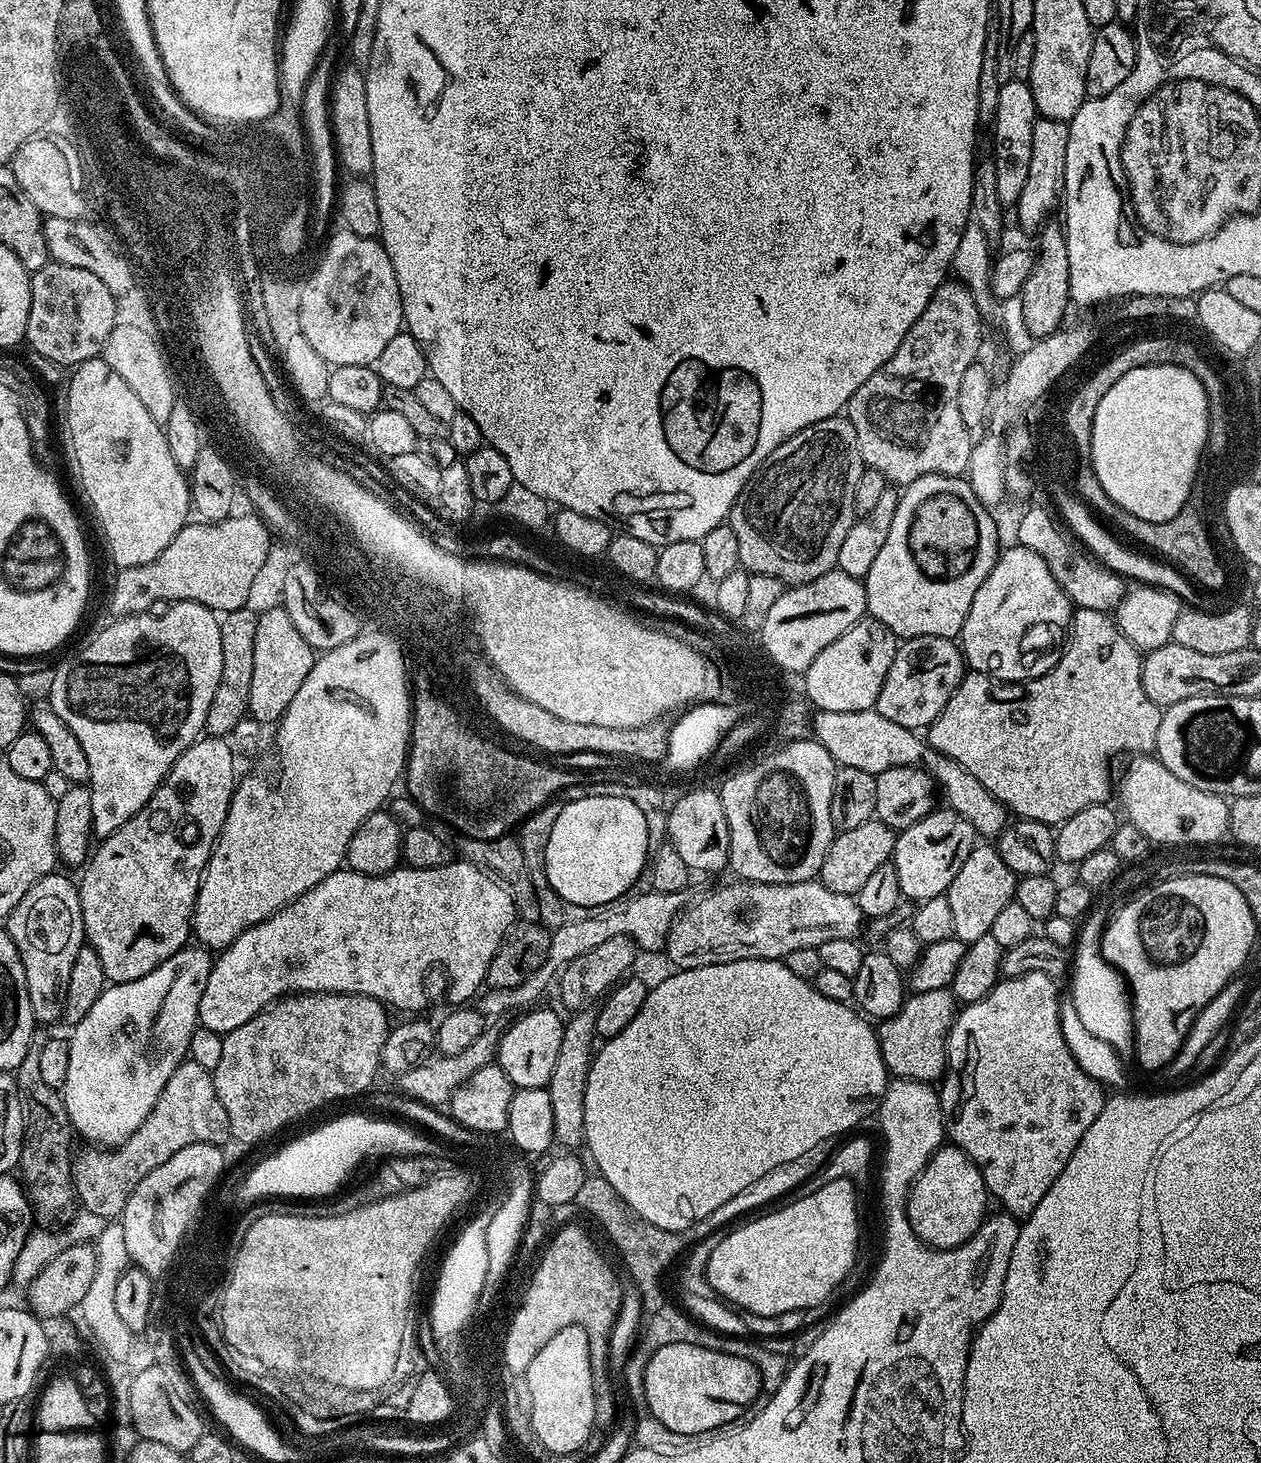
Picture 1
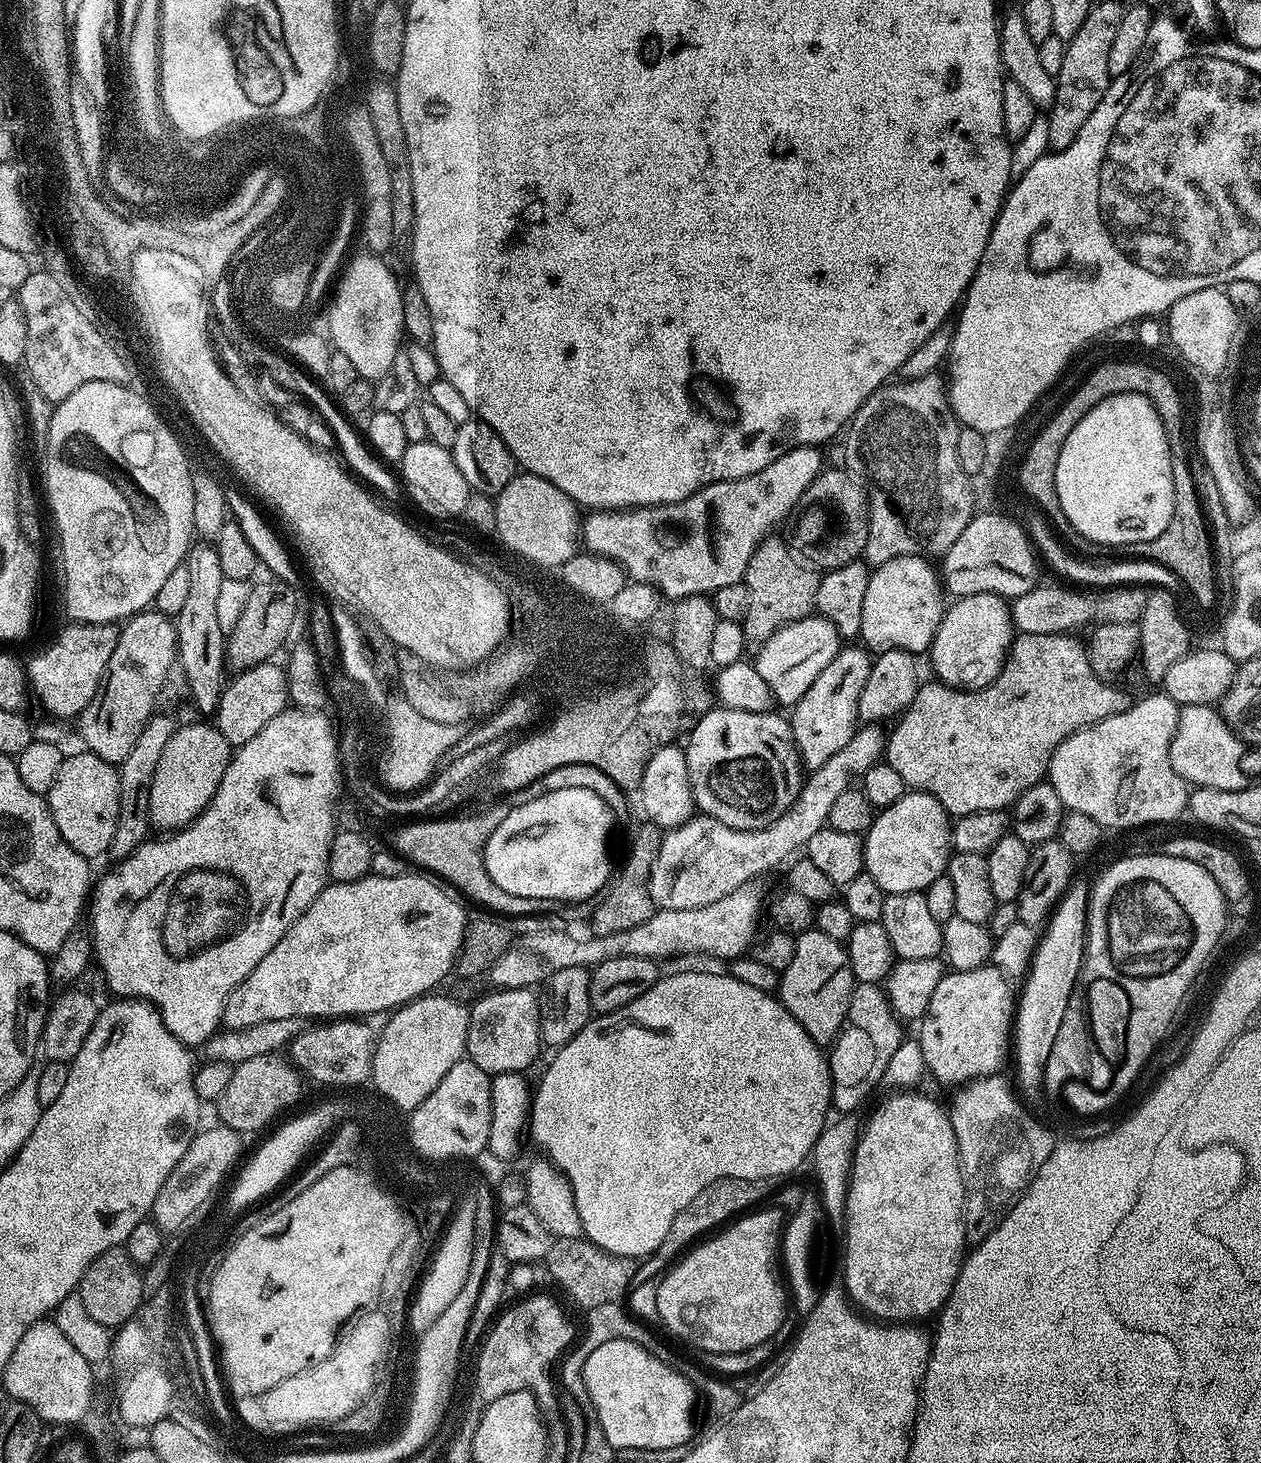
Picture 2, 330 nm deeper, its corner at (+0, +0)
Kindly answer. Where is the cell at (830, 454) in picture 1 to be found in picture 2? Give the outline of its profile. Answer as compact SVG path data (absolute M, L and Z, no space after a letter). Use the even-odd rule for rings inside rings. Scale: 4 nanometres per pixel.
M766 539L758 546L758 550L754 550L742 581L750 590L750 610L746 610L746 618L742 621L744 639L749 645L762 645L782 626L813 615L820 576L811 567L799 566L800 568L796 568L796 564L798 565L797 557L788 551L788 545L783 539Z

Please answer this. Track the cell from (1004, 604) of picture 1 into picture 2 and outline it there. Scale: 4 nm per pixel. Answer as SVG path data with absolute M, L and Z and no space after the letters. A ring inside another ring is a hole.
M983 592L953 599L945 607L944 617L932 639L930 657L935 679L961 690L985 688L998 678L1013 639L1012 616L1005 597Z

